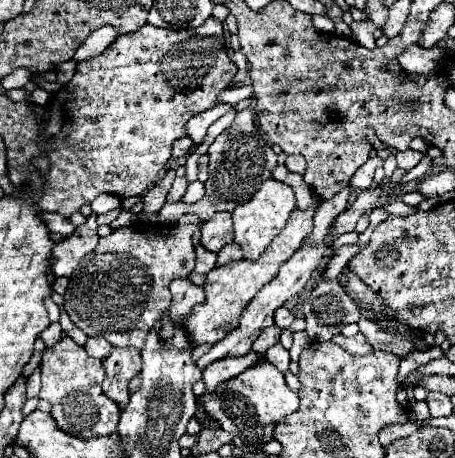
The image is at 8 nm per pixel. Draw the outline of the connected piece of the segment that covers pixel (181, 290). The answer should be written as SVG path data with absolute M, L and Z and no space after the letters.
M173 280L171 284L171 306L165 316L169 316L173 322L181 322L189 312L193 312L193 306L205 302L205 292L201 286L195 286L189 280Z

